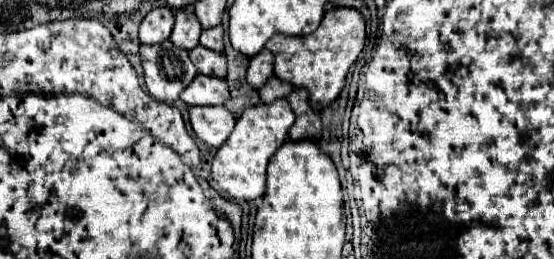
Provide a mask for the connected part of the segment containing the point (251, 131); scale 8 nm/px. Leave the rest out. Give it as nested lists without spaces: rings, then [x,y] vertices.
[[[279,98],[269,104],[259,102],[257,106],[243,110],[243,114],[235,122],[233,132],[219,146],[211,166],[211,176],[219,184],[227,200],[235,204],[245,204],[245,202],[257,202],[263,198],[267,162],[275,154],[275,150],[285,142],[293,122],[295,122],[295,114],[287,98]]]

